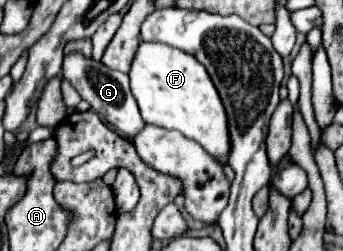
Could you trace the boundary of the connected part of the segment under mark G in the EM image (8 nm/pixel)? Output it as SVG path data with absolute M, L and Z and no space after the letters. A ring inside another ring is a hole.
M71 51L63 57L63 79L67 79L77 89L77 93L91 105L91 109L97 111L123 137L131 139L143 127L143 119L137 111L137 101L133 99L133 93L129 89L127 73L99 65L79 51Z

